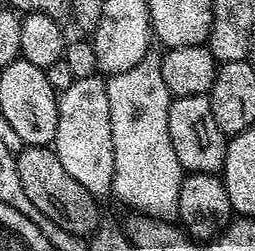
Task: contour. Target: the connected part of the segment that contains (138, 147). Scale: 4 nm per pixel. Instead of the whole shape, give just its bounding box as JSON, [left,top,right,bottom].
[107,54,186,218]

